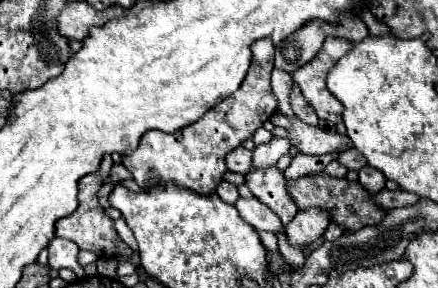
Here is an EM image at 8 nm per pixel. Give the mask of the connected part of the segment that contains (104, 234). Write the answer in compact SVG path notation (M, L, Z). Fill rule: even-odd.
M104 155L98 173L92 173L92 175L88 175L88 177L78 181L78 209L72 215L56 221L56 235L58 237L74 241L84 251L98 253L100 259L110 259L110 257L116 255L114 241L118 237L116 229L114 229L114 221L104 213L104 207L98 203L98 197L96 197L98 189L102 187L102 179L110 175L110 167L112 167L112 157Z

